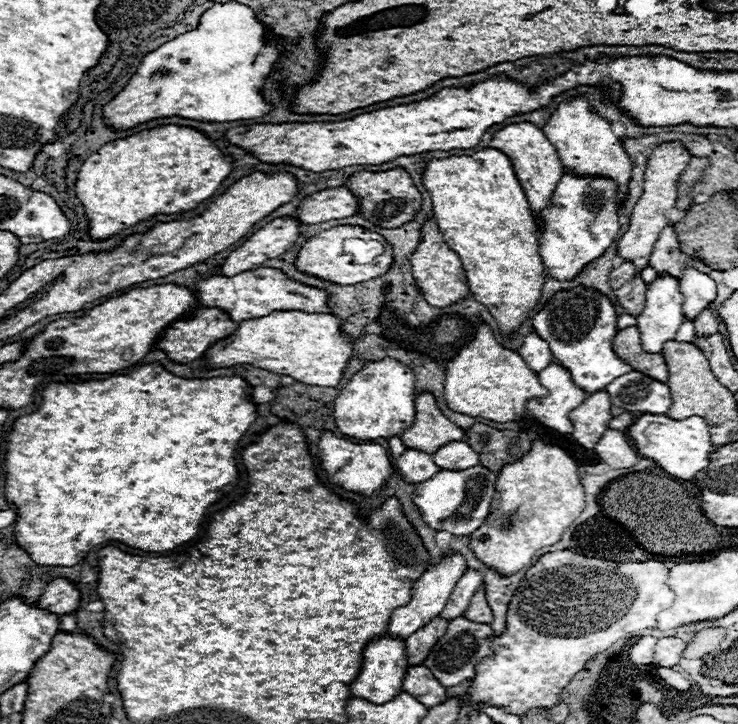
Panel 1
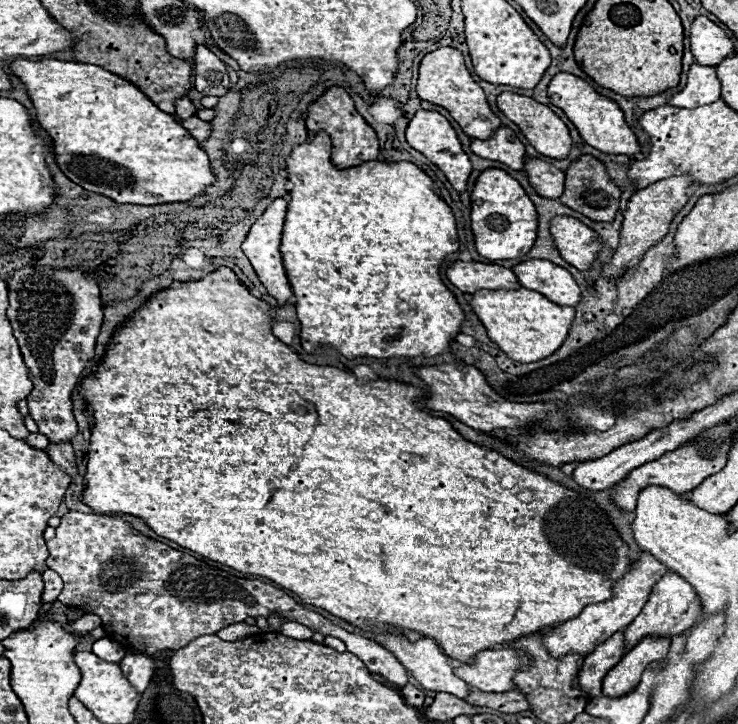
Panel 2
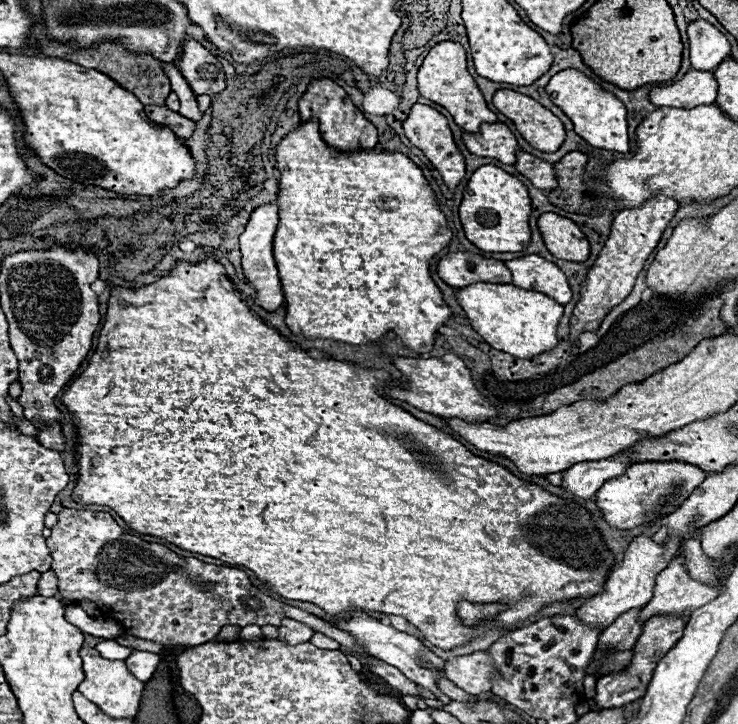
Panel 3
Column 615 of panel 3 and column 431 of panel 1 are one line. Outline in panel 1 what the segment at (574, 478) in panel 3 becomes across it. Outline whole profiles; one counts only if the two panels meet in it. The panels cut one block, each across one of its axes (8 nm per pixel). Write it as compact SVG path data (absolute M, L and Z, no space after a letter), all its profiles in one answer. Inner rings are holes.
M406 450L396 460L396 470L410 484L430 480L436 472L440 472L440 468L434 464L432 456L426 452L420 452L420 450Z

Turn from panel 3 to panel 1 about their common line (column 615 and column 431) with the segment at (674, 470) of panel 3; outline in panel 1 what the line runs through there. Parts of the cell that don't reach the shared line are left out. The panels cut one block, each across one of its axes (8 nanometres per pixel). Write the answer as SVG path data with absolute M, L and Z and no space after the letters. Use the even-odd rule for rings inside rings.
M474 466L468 470L440 470L426 482L414 486L412 500L420 508L424 522L434 530L446 530L454 536L470 536L490 516L496 474L488 468Z

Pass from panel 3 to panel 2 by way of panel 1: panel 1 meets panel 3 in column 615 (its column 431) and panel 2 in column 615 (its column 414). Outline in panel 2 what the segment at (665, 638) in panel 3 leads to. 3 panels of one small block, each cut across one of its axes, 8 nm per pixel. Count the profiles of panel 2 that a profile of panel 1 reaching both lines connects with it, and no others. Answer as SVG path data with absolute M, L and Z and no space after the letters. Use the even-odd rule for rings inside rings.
M644 638L636 644L634 650L624 654L624 658L604 676L602 694L608 698L620 698L632 692L638 686L642 672L668 656L672 638Z

